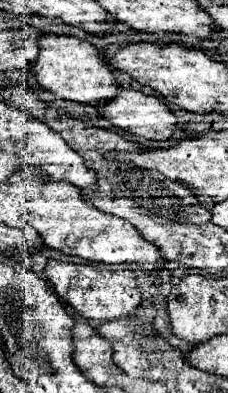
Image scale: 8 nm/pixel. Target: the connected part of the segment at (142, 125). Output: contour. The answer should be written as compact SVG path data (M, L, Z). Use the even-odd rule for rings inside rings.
M121 89L117 97L109 99L107 103L99 103L95 107L99 115L103 115L111 125L125 129L127 133L133 133L143 139L157 139L157 141L169 139L177 123L177 117L169 111L169 107L161 99L153 95L145 95L143 91L137 91L137 89Z

